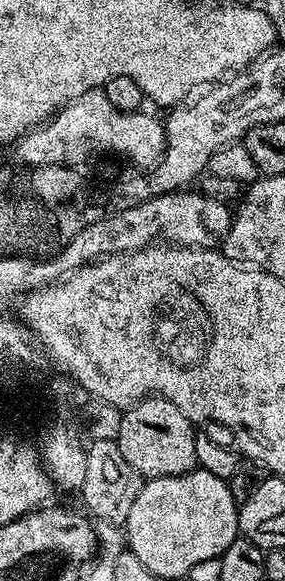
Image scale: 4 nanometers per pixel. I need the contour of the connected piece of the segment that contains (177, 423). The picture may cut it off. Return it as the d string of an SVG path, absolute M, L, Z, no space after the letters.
M152 395L122 410L117 440L121 455L125 455L125 463L129 463L129 467L133 467L140 477L172 477L196 468L196 432L196 426L181 411L181 407L169 399Z

